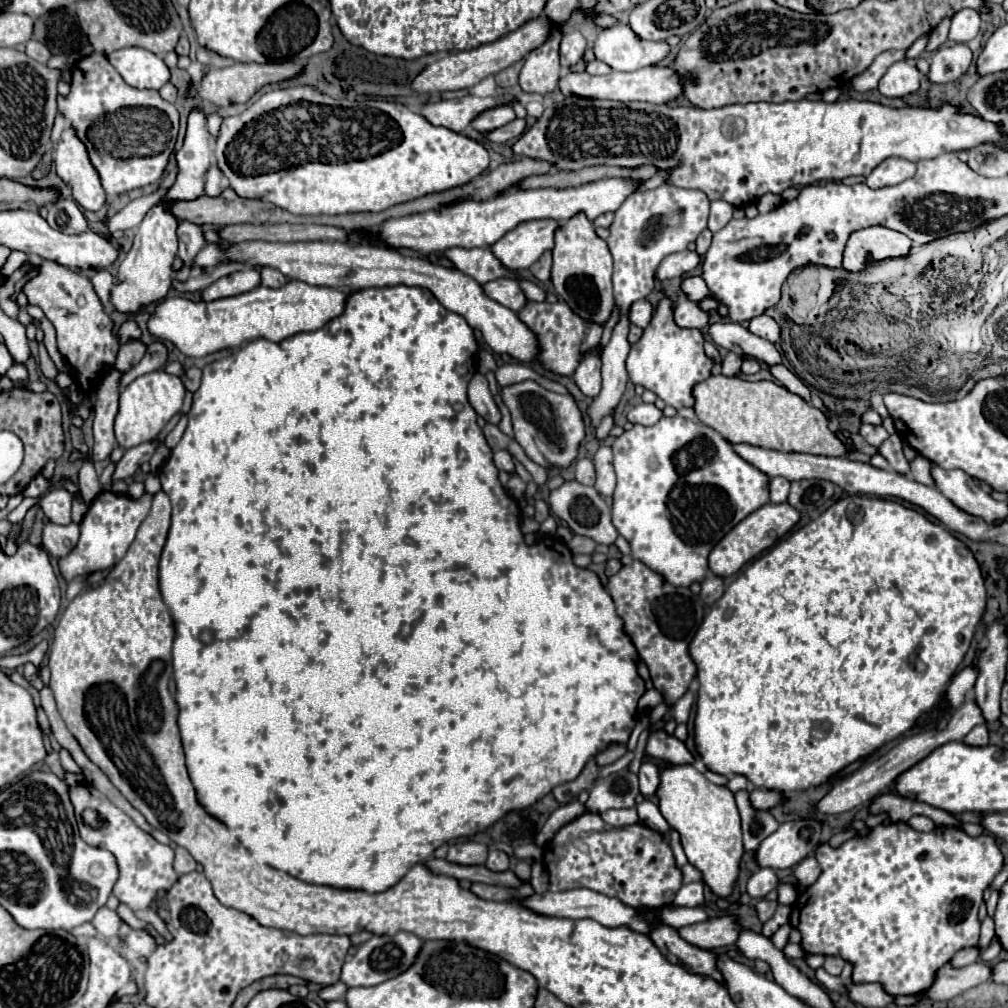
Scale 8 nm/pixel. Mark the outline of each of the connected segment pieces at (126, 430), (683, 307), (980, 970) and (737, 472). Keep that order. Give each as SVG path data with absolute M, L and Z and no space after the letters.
M153 371L137 377L131 385L127 385L119 399L119 413L115 417L115 437L123 449L131 449L145 441L153 441L157 433L169 423L169 419L181 411L185 397L183 381L177 375L169 375L165 371Z
M681 299L675 307L675 323L679 327L703 329L703 327L709 327L709 313L703 311L695 301Z
M945 963L943 967L937 969L933 985L919 995L923 999L933 999L933 1001L951 1001L963 991L989 981L989 977L991 977L991 967L985 963L971 963L967 967L953 967L951 963Z
M661 417L655 425L635 425L613 441L613 465L617 487L613 493L611 517L619 535L631 545L631 557L659 571L669 583L689 587L693 581L703 581L707 573L707 555L711 547L727 535L741 519L769 503L769 477L741 459L729 441L715 429L675 417Z

